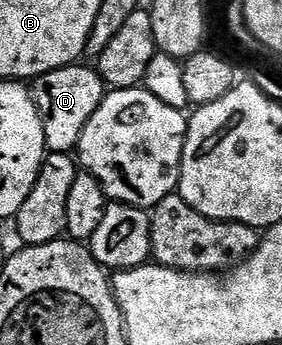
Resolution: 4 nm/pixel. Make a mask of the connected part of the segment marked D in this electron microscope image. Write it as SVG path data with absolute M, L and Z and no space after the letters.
M73 65L63 67L62 69L54 69L45 75L39 75L37 79L31 80L30 90L32 92L32 100L36 103L36 108L40 114L42 121L42 133L44 134L44 145L49 152L52 153L72 153L79 148L80 134L86 125L86 121L90 121L90 117L94 117L94 113L98 109L98 105L104 100L106 94L106 84L100 77L100 72L95 66L80 67L81 65Z

